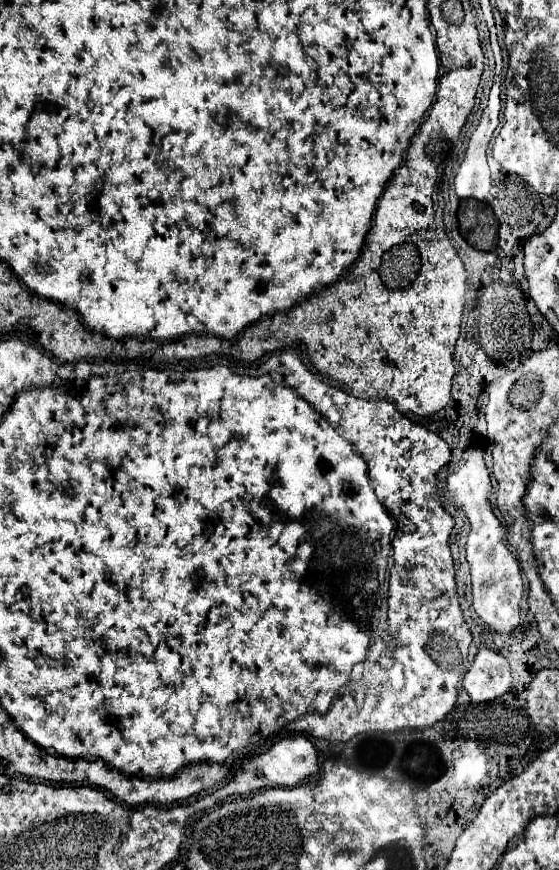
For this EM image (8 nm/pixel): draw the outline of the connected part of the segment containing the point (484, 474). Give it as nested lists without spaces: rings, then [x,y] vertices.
[[[482,455],[466,461],[458,467],[448,479],[448,493],[452,501],[466,513],[470,521],[470,535],[466,543],[466,559],[470,563],[470,577],[472,577],[472,607],[482,623],[486,623],[496,633],[512,633],[514,627],[520,623],[520,599],[524,593],[522,571],[516,557],[506,551],[496,551],[496,543],[500,541],[500,521],[490,509],[488,495],[490,495],[490,475],[484,465]]]

